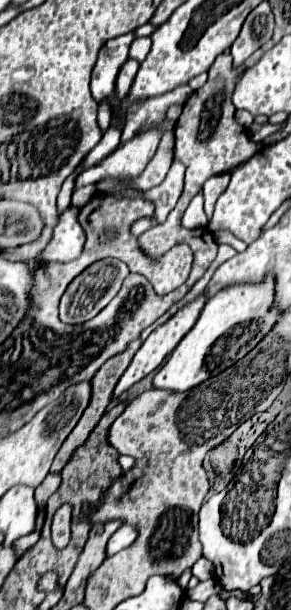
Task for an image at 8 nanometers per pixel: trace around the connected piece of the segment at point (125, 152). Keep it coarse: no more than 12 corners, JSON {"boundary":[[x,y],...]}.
{"boundary":[[158,129],[120,145],[104,163],[82,171],[74,189],[94,179],[138,177],[156,153]]}

